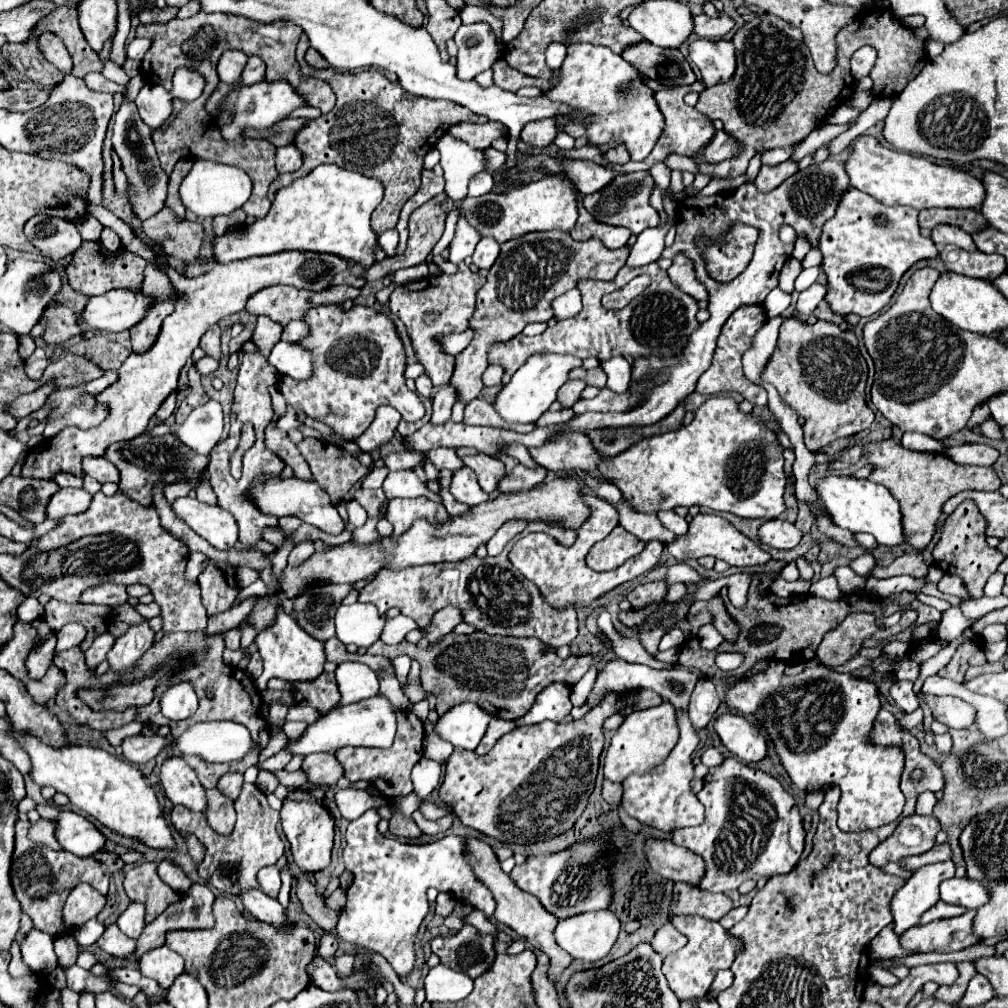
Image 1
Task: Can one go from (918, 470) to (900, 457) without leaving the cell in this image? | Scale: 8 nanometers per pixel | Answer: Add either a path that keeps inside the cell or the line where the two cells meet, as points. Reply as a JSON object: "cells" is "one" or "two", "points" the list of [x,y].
{"cells":"one","points":[[908,466]]}

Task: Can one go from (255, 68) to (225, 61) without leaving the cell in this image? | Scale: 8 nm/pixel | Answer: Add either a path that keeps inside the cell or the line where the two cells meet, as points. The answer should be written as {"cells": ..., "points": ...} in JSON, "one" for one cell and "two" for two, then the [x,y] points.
{"cells":"two","points":[[232,86],[241,78],[242,72],[244,71],[246,64],[248,63],[249,57]]}

